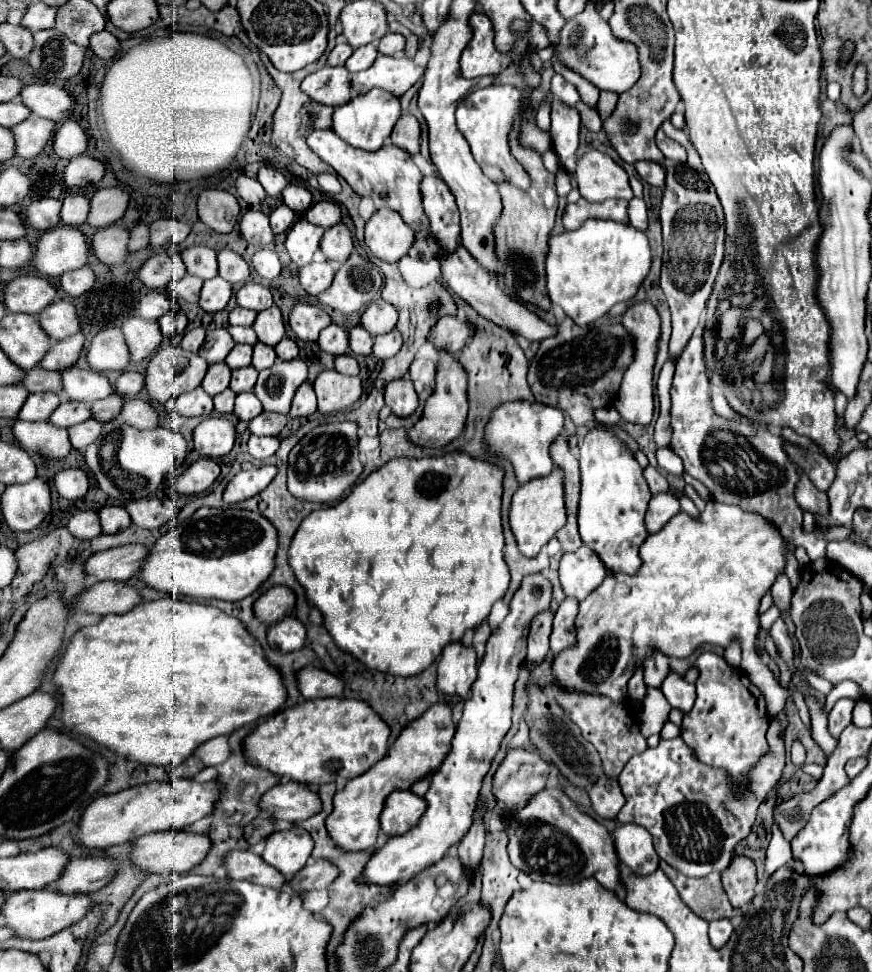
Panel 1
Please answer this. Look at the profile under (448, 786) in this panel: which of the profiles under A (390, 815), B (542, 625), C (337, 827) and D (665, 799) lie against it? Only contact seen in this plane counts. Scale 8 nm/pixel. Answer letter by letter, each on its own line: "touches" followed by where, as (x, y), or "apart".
A: touches (416, 824)
B: touches (528, 630)
C: touches (446, 754)
D: apart

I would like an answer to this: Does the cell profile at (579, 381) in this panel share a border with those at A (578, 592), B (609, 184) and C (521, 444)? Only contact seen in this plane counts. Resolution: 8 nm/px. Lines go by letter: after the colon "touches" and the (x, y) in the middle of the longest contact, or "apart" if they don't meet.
A: apart
B: apart
C: touches (550, 405)

